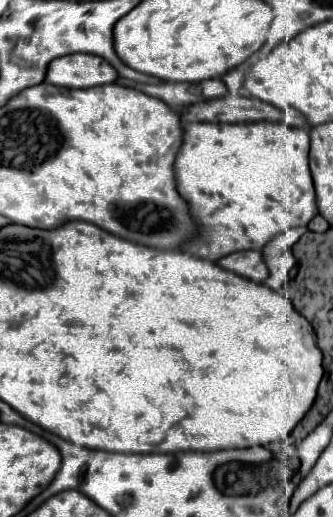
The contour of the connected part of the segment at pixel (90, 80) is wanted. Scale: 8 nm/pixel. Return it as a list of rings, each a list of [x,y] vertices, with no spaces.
[[[86,53],[58,57],[50,63],[46,73],[46,81],[50,85],[68,89],[88,89],[96,85],[114,83],[116,79],[118,73],[106,59]]]

